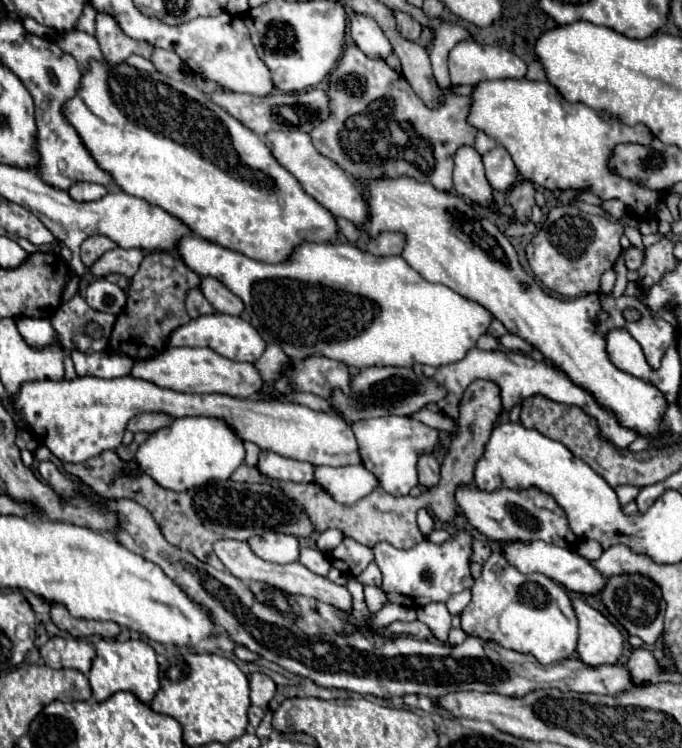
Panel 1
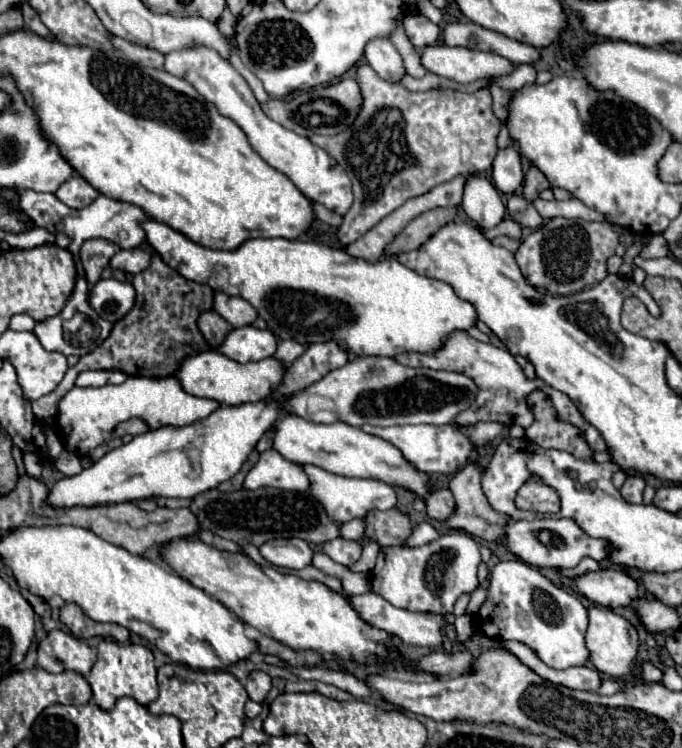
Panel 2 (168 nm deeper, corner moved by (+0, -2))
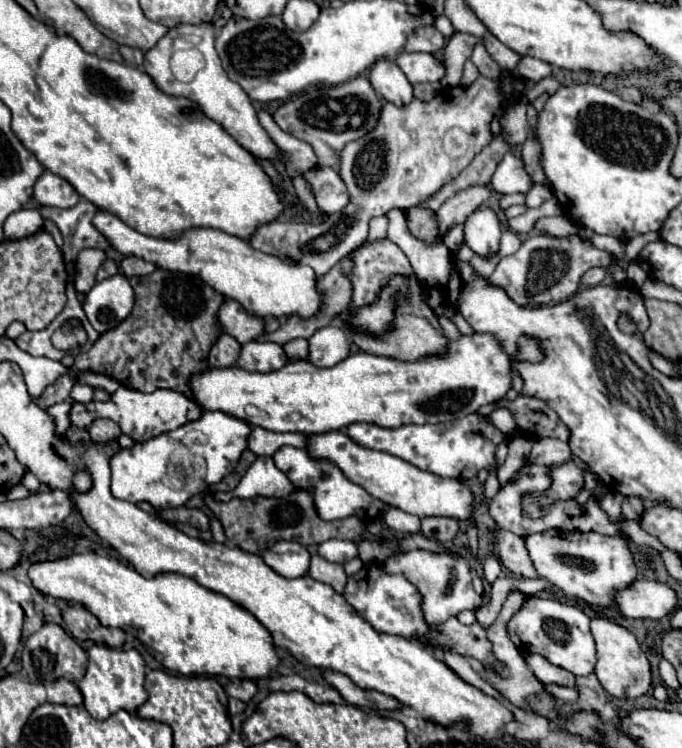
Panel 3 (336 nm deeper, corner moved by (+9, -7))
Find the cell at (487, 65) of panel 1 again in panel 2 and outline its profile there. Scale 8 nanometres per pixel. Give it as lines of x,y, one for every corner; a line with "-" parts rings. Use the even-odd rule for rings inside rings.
426,46
420,54
420,64
438,76
450,78
454,82
474,82
478,78
500,78
514,70
512,62
494,54
468,48
452,46

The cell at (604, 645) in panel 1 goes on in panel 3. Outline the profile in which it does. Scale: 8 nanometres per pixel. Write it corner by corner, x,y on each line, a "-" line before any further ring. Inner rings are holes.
605,617
591,619
591,635
597,645
595,675
597,675
599,683
603,685
603,689
617,699
625,699
625,697
635,699
635,697
647,693
647,689
651,687
651,669
649,669
649,661
647,661
645,653
639,649
635,635

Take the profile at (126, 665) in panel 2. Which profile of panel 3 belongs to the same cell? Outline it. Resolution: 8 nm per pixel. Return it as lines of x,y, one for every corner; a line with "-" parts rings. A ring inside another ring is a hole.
93,645
89,651
89,665
85,677
79,681
79,689
83,693
83,704
95,719
107,719
109,715
125,709
127,713
135,713
139,705
147,701
147,691
143,687
145,681
145,661
135,651
117,651
107,645

